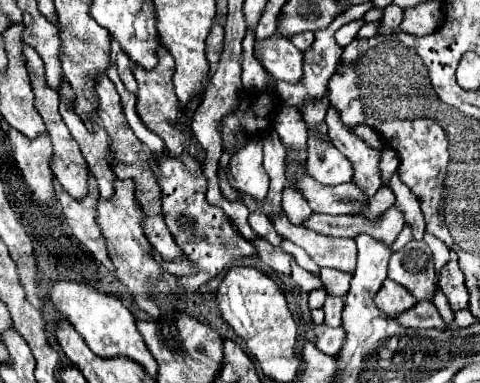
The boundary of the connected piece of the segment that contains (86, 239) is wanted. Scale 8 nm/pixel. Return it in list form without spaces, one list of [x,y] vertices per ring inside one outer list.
[[[90,177],[90,191],[82,199],[74,199],[74,197],[66,195],[66,191],[62,191],[62,185],[58,181],[54,181],[54,191],[56,191],[56,199],[64,211],[66,223],[70,225],[72,233],[78,237],[78,241],[82,245],[86,245],[92,251],[92,255],[106,269],[110,269],[114,273],[114,265],[108,257],[104,237],[100,233],[100,227],[96,225],[96,203],[100,197],[96,179]]]

